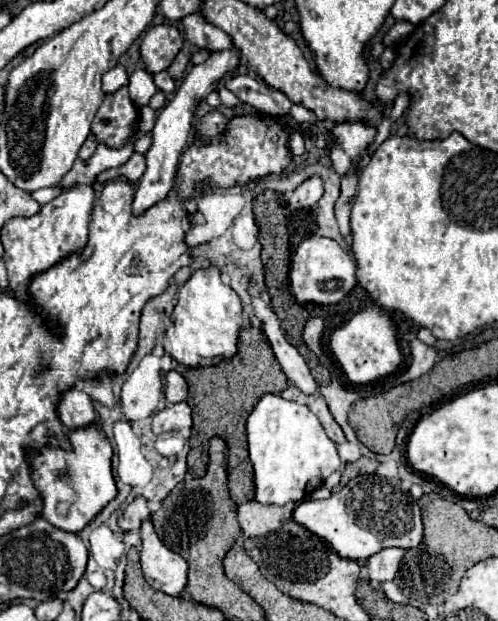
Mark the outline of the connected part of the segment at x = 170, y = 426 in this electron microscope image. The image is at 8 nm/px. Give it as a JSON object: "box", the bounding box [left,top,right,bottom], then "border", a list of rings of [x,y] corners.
{"box":[151,402,191,434],"border":[[[187,402],[167,404],[163,410],[159,410],[153,416],[151,428],[153,428],[155,434],[181,430],[181,428],[191,428],[191,408],[189,408],[189,404]]]}

